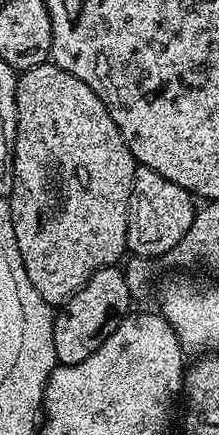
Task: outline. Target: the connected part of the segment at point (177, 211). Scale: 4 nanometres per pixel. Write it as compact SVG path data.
M138 166L134 172L134 193L130 207L130 223L126 229L126 248L133 257L155 260L161 254L177 251L180 240L192 228L196 213L196 202L192 195L180 188L180 184L172 184L172 180L164 180L160 172L152 172L152 168Z

